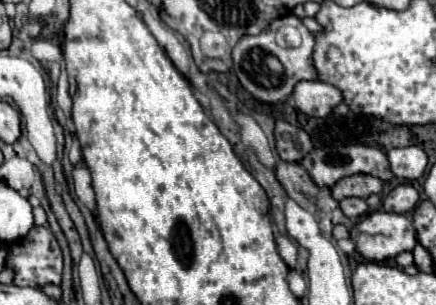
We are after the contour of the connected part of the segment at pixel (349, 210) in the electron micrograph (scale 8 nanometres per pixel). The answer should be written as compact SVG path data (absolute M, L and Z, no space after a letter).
M358 197L342 199L340 207L342 207L342 213L346 217L362 217L362 215L368 213L368 203L364 199L358 199Z

